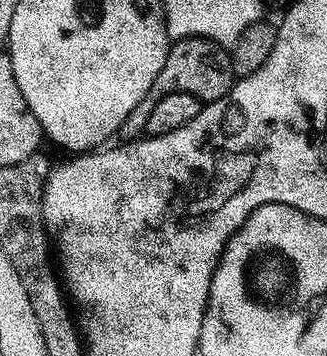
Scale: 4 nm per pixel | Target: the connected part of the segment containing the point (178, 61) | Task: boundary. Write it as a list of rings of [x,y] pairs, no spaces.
[[[187,36],[184,40],[175,41],[169,47],[166,54],[166,62],[158,78],[154,78],[154,86],[146,90],[146,98],[126,114],[126,122],[122,122],[118,136],[121,141],[135,142],[145,135],[144,127],[154,111],[154,106],[166,94],[192,94],[201,102],[221,100],[223,96],[229,95],[234,83],[232,74],[232,57],[221,45],[214,44],[210,40],[202,40],[197,36]]]

